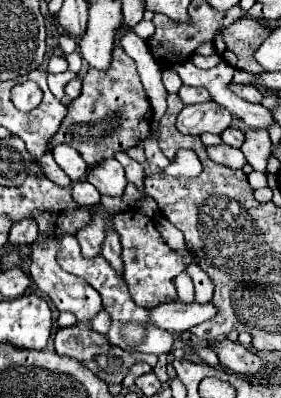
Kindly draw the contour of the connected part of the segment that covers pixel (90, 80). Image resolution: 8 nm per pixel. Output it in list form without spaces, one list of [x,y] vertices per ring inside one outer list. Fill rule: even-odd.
[[[114,47],[112,57],[114,59],[108,71],[90,69],[86,73],[80,97],[76,97],[68,107],[68,115],[52,139],[52,147],[66,143],[80,149],[80,155],[90,167],[110,159],[118,151],[128,151],[130,147],[142,143],[150,133],[152,107],[142,89],[136,63],[124,53],[122,47]]]

